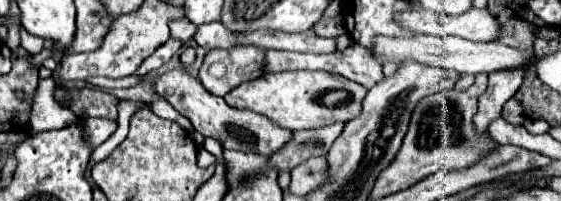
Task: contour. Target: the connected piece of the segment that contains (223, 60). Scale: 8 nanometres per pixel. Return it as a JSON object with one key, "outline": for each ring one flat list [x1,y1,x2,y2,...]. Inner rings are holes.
{"outline":[[234,45,232,49,208,51,200,67,200,83,218,97,236,85,264,75,266,49,258,45]]}

